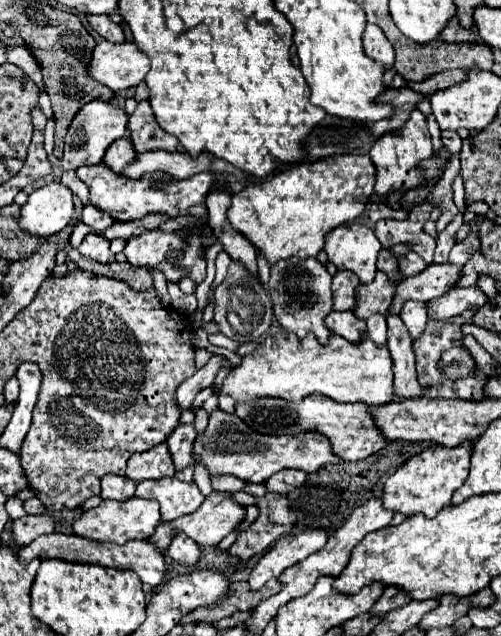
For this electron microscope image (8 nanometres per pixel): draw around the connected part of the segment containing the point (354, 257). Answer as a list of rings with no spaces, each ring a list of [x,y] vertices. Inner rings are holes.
[[[357,222],[341,224],[325,236],[329,262],[339,270],[351,270],[361,284],[369,284],[375,278],[375,260],[379,250],[381,242],[373,230]]]

